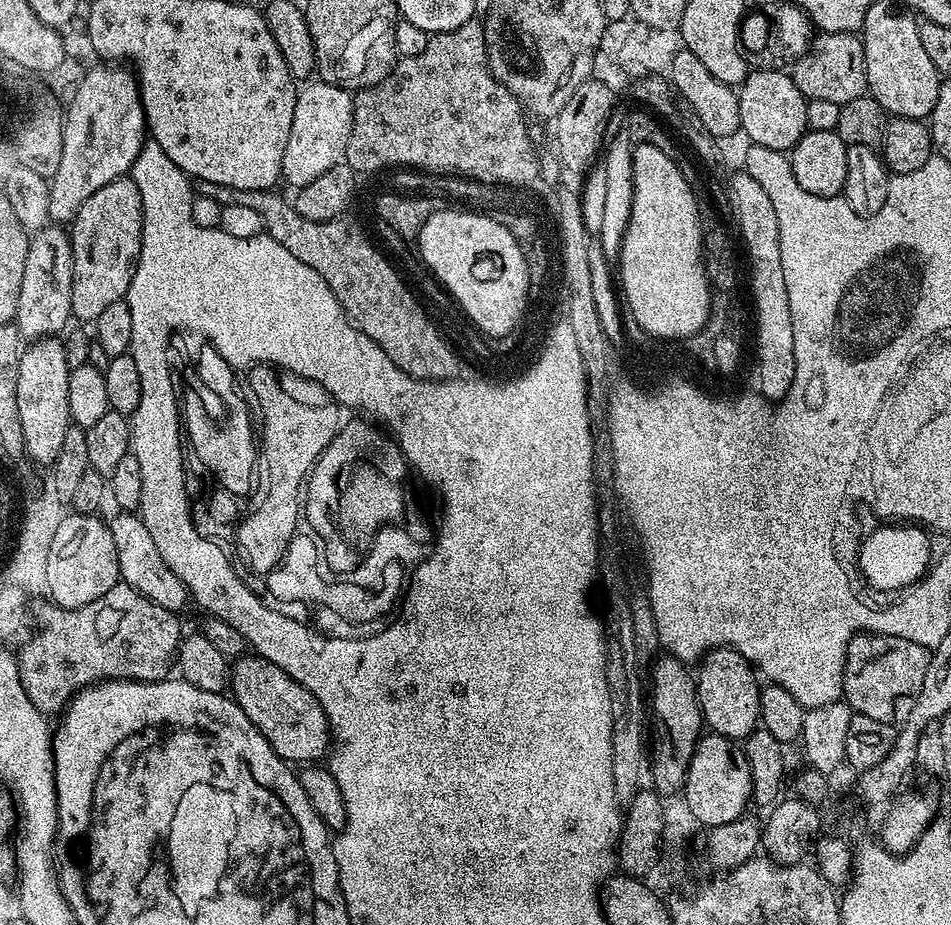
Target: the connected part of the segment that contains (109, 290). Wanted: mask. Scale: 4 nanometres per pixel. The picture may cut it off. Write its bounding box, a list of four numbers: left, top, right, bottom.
[70,178,142,322]

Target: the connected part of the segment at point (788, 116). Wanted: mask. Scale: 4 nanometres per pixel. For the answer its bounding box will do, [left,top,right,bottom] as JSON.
[738,68,809,153]

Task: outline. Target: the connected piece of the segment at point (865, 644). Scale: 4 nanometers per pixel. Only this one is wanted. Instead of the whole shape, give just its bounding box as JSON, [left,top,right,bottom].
[843,634,929,725]

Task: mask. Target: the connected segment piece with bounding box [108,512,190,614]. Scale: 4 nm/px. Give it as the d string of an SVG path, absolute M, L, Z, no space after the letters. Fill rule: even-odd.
M118 512L115 515L108 525L111 533L114 534L121 581L134 586L144 597L150 598L156 605L177 614L181 613L186 604L190 602L188 588L163 562L154 538L150 535L150 530L146 529L146 524L142 522L137 513Z

